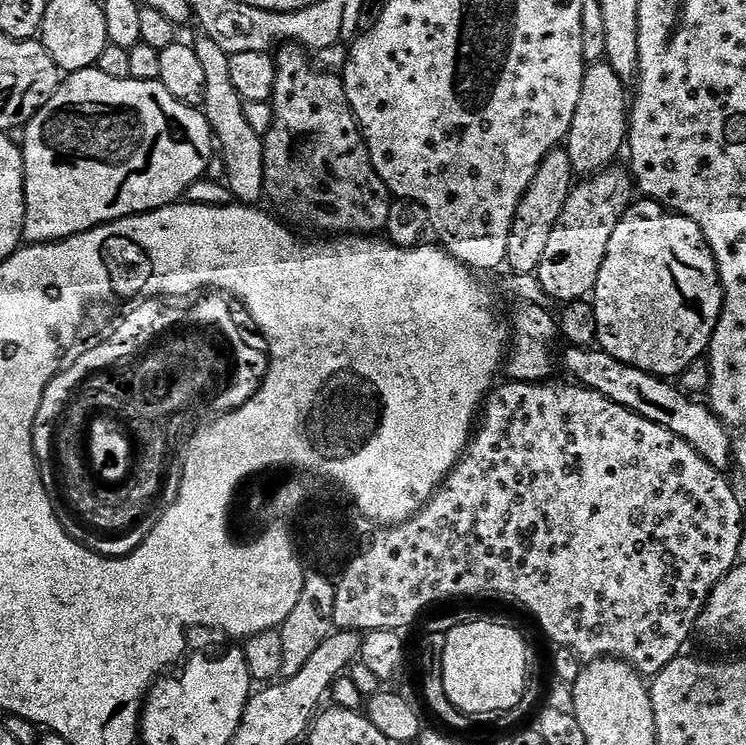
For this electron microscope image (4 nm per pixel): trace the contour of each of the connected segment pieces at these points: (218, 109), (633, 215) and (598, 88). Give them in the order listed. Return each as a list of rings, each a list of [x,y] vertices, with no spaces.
[[[197,35],[194,47],[206,77],[206,94],[202,111],[212,128],[212,135],[218,145],[219,159],[224,162],[224,180],[232,191],[233,201],[249,206],[259,205],[264,195],[264,138],[253,131],[246,122],[243,106],[245,100],[238,94],[230,75],[230,54],[214,42],[214,38]]]
[[[647,198],[637,199],[628,207],[626,214],[622,214],[618,226],[614,226],[614,235],[610,237],[610,246],[606,246],[606,258],[602,262],[602,270],[598,270],[596,291],[591,297],[590,303],[598,322],[596,338],[603,352],[610,354],[618,362],[629,364],[643,372],[649,372],[651,376],[659,376],[661,378],[679,377],[680,373],[686,370],[686,366],[690,366],[695,360],[701,359],[707,353],[724,305],[724,287],[720,284],[716,259],[702,234],[702,230],[698,226],[698,222],[694,222],[685,216],[679,216],[677,212],[669,212],[664,205],[658,204],[654,200]]]
[[[606,62],[593,64],[584,73],[582,98],[578,98],[578,110],[568,131],[566,147],[573,173],[587,178],[617,163],[616,155],[623,153],[628,139],[629,97],[624,97],[626,86],[610,70]]]

